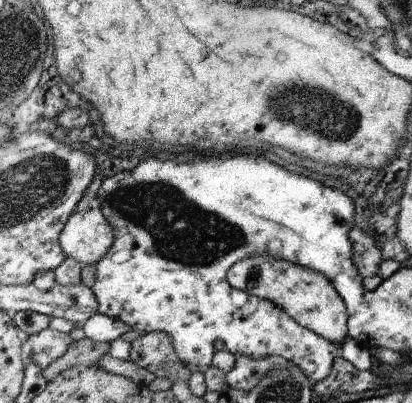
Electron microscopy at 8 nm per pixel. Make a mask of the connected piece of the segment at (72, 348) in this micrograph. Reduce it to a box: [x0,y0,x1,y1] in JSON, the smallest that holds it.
[40,338,110,382]

